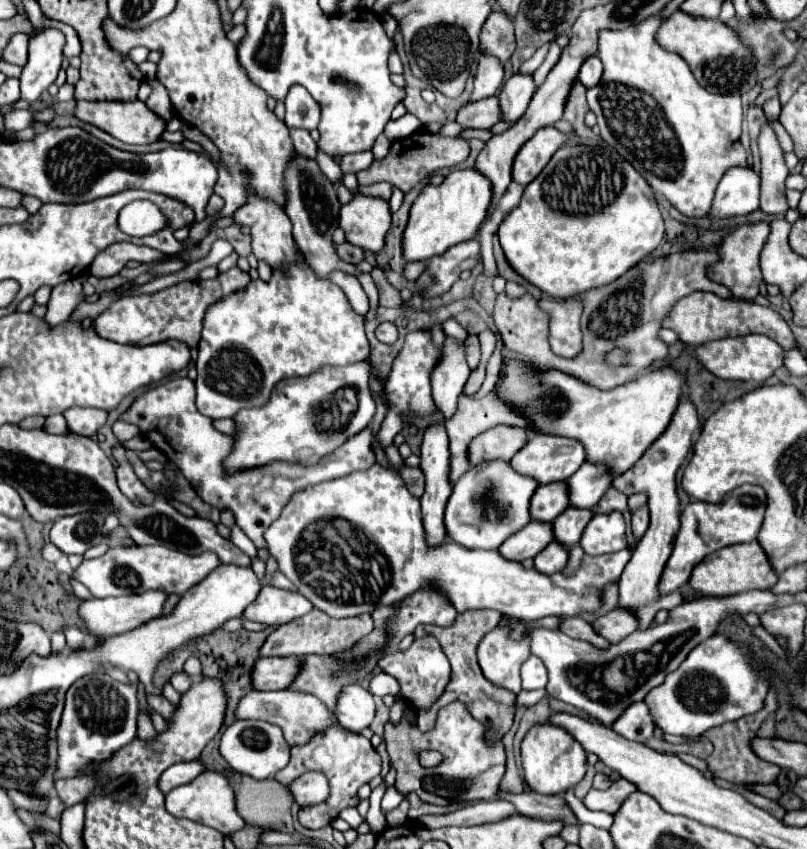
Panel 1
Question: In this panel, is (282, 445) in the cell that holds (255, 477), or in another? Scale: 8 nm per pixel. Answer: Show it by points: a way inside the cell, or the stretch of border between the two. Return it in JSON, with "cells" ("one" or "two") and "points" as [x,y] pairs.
{"cells":"two","points":[[235,435],[232,453],[224,462],[226,470],[230,472],[265,466],[274,460],[311,465],[311,463],[318,463],[320,458],[337,449]]}

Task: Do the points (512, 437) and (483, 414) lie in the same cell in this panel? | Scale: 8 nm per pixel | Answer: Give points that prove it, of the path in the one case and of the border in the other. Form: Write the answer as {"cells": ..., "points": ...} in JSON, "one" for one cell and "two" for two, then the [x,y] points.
{"cells":"two","points":[[471,467],[467,457],[467,449],[470,442],[476,436],[502,424],[528,429]]}

